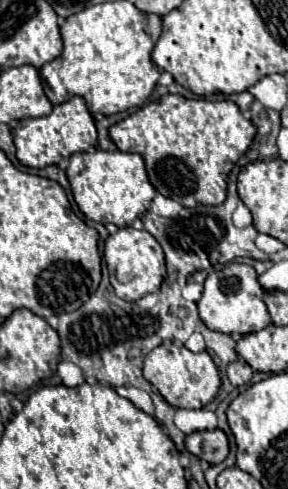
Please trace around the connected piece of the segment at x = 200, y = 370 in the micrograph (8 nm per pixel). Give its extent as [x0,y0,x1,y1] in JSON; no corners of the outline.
[144,342,222,408]

